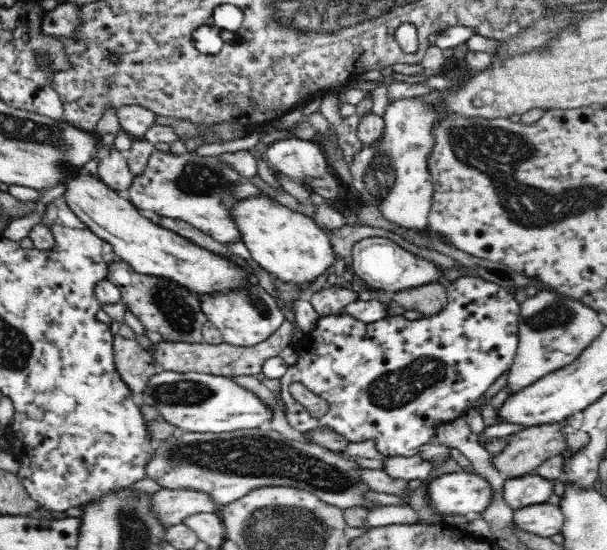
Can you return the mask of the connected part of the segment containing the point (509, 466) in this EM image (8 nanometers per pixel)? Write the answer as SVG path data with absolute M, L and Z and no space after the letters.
M566 421L562 423L554 423L554 425L538 425L538 427L524 428L521 431L507 435L504 437L505 449L497 455L491 457L491 463L496 470L502 475L506 475L506 480L517 479L528 476L529 474L535 473L542 463L545 463L548 459L559 457L562 452L566 450L566 444L563 442L563 434L560 433L560 428L567 424Z

